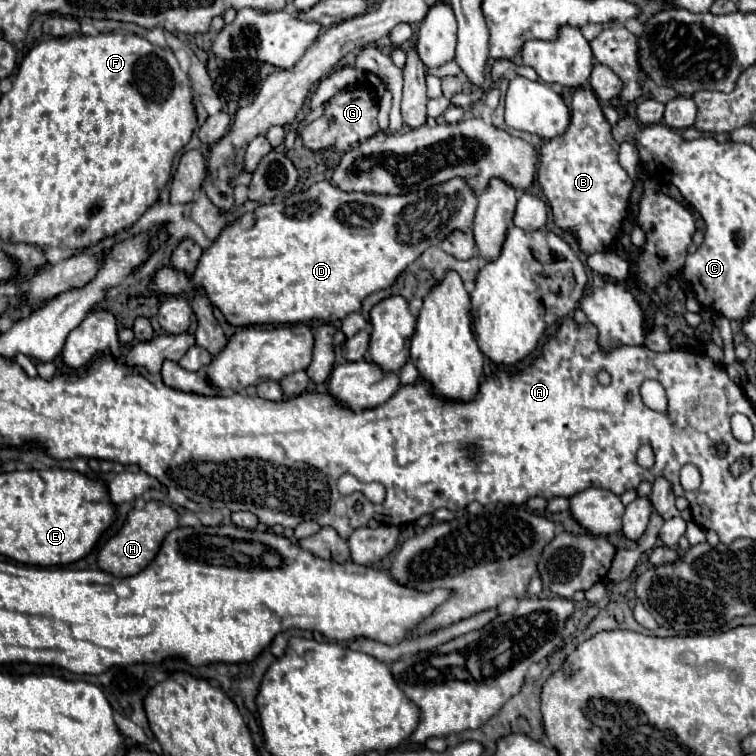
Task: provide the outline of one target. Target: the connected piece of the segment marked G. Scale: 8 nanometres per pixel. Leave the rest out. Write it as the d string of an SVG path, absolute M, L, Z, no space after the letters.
M350 84L344 86L336 96L324 102L324 114L310 122L302 132L300 138L306 148L318 152L318 150L334 150L334 152L346 152L354 144L360 144L362 140L368 140L378 132L378 98L376 92L364 84Z

